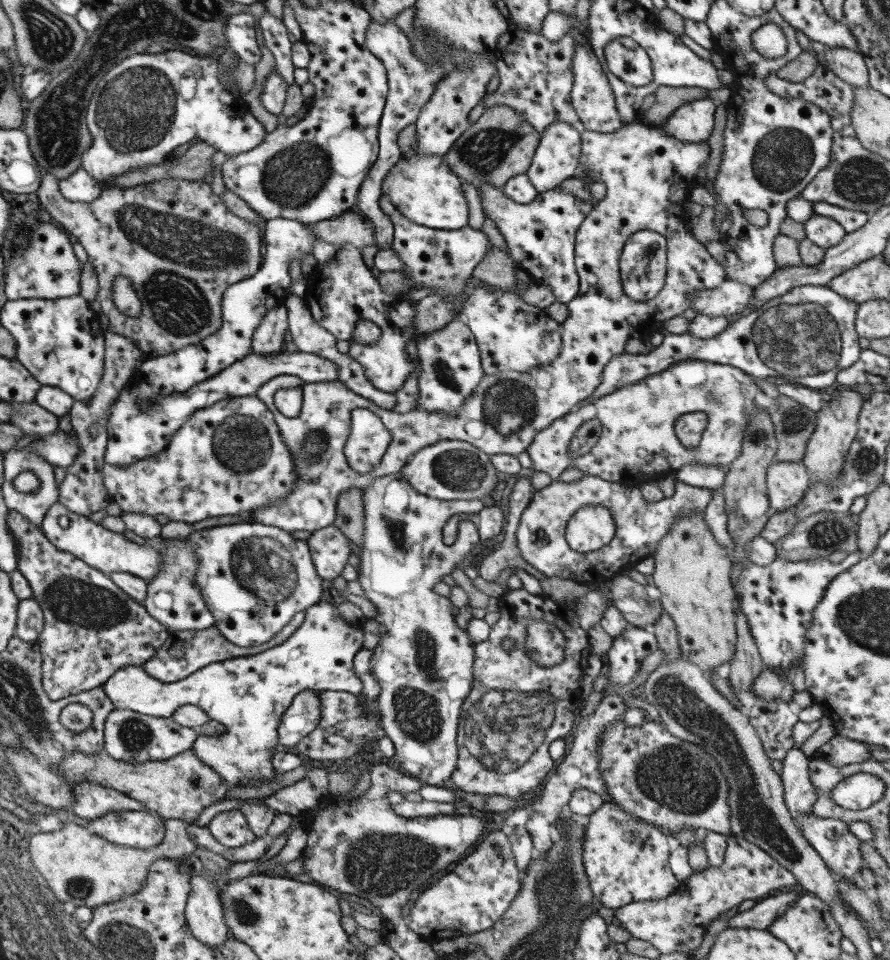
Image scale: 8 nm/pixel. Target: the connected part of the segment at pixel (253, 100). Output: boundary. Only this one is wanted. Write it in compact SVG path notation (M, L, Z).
M261 46L259 52L261 52L261 60L255 64L255 84L253 84L253 88L251 88L241 100L247 104L251 116L261 124L261 128L265 130L265 134L269 134L269 132L273 132L273 130L277 128L279 120L277 120L277 116L271 116L271 114L261 106L259 94L263 92L261 88L263 88L263 82L265 82L267 74L271 74L271 72L275 70L275 56L267 50L267 46Z

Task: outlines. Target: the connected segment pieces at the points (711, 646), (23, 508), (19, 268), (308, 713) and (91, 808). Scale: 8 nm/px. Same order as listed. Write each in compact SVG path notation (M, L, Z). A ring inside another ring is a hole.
M701 512L677 520L671 532L659 540L653 560L655 570L651 578L659 590L661 608L675 626L681 658L697 666L709 682L717 680L713 672L723 664L731 664L737 644L735 594L729 584L731 554L715 542Z
M23 448L23 450L7 450L3 454L3 484L1 484L1 494L3 494L3 500L7 504L9 510L15 510L19 512L21 516L25 516L29 522L33 522L35 526L41 526L43 522L43 516L47 514L47 510L59 500L59 492L55 490L55 482L53 482L53 470L51 466L33 456L29 448ZM21 472L31 472L33 476L39 478L39 488L33 490L33 492L17 492L15 486L13 486L13 480L21 474Z
M45 222L35 228L27 240L25 250L13 250L9 266L5 268L3 290L7 300L59 300L79 294L79 278L83 264L73 256L73 242L59 230L57 224Z
M311 690L299 692L279 720L279 726L277 726L279 746L293 750L293 746L301 738L305 738L311 730L315 730L321 718L319 708L321 708L321 702L317 698L317 692L311 692Z
M71 784L73 794L75 794L75 804L73 804L73 814L87 820L95 822L105 818L107 814L119 814L119 812L135 812L135 810L147 810L141 802L127 798L125 794L117 790L109 790L103 786L93 786L93 784Z

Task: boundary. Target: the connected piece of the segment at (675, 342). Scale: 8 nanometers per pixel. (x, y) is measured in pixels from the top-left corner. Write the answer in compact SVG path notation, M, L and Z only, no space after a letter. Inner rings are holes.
M797 286L787 294L771 298L755 308L751 314L729 322L729 326L713 336L699 338L689 332L685 334L665 334L649 354L619 354L609 360L603 368L599 388L587 398L599 398L601 394L611 394L617 388L635 384L649 374L663 372L681 360L703 360L713 364L729 364L751 378L769 378L773 370L779 378L795 382L795 386L819 388L833 384L833 378L857 362L861 348L857 346L855 332L855 312L859 304L845 300L827 286Z

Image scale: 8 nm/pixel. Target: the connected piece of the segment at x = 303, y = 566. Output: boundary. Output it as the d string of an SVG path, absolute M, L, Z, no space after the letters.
M227 524L227 526L213 526L199 532L191 532L187 538L181 538L187 548L195 554L197 570L193 574L193 584L199 590L199 596L213 618L213 626L219 634L239 648L253 648L263 646L269 642L283 626L289 624L293 616L305 612L309 606L317 606L319 596L327 588L325 582L315 572L315 564L311 562L309 548L303 540L295 540L289 532L267 526L267 524Z

